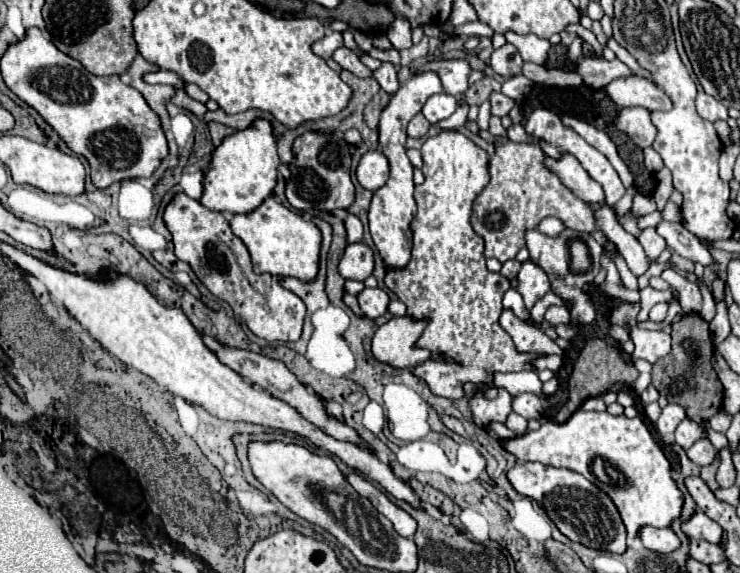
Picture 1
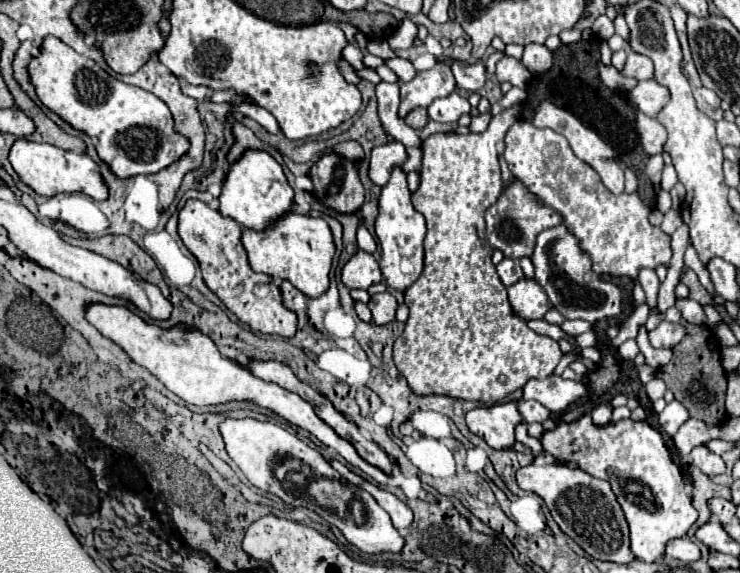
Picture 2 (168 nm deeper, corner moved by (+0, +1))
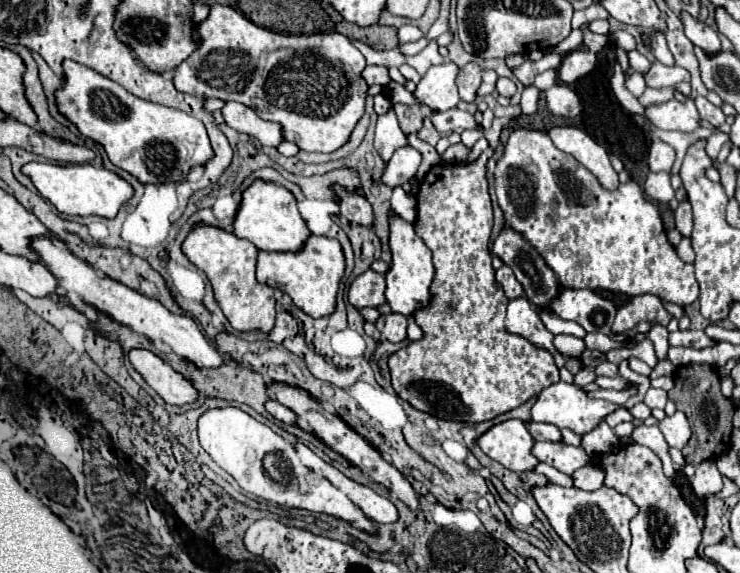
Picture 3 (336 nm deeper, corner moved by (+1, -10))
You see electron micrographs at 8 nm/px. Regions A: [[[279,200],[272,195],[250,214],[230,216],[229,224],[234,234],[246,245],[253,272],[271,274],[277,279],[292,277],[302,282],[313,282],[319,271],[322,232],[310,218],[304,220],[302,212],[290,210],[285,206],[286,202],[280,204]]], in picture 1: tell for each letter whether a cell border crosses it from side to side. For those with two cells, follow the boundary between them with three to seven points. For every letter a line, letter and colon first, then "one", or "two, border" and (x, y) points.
A: one

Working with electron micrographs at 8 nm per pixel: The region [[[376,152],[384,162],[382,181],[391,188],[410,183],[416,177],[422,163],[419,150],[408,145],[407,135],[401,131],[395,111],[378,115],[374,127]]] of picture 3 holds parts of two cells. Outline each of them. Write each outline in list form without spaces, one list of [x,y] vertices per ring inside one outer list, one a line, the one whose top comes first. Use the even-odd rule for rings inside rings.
[[[390,108],[387,114],[378,115],[374,127],[374,142],[376,152],[384,163],[389,162],[395,150],[408,145],[407,135],[401,131],[395,111]]]
[[[406,145],[395,150],[389,162],[384,163],[382,181],[391,188],[410,183],[416,177],[422,163],[422,155],[413,146]]]

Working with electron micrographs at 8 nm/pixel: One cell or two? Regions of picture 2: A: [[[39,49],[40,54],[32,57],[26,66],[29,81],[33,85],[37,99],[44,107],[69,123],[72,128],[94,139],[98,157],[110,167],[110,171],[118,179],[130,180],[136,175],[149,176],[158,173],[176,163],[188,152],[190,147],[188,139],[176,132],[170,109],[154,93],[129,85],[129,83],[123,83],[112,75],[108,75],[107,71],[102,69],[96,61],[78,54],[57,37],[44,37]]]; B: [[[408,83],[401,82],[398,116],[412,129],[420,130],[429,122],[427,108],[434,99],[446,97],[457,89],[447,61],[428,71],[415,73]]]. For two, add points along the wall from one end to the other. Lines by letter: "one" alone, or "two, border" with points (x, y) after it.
A: one
B: two, border (426, 108), (417, 106), (402, 119)

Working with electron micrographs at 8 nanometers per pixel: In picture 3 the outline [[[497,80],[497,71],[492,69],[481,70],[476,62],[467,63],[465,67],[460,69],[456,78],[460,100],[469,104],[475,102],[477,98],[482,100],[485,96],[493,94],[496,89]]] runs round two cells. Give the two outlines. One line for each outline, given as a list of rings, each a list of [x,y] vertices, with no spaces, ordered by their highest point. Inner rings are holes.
[[[476,62],[467,63],[456,78],[460,100],[471,104],[478,98],[478,88],[482,82],[482,70]]]
[[[482,70],[482,82],[478,88],[478,98],[482,100],[487,95],[493,94],[496,89],[498,80],[497,71],[495,70]]]

